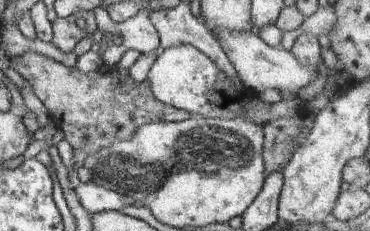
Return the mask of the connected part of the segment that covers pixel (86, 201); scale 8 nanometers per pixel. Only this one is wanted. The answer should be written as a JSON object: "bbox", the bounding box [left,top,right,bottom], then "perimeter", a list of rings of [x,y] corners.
{"bbox":[75,182,132,215],"perimeter":[[[96,182],[80,183],[75,188],[82,207],[90,215],[106,211],[120,212],[132,203],[132,199],[123,194],[104,189],[104,186],[96,185]]]}

